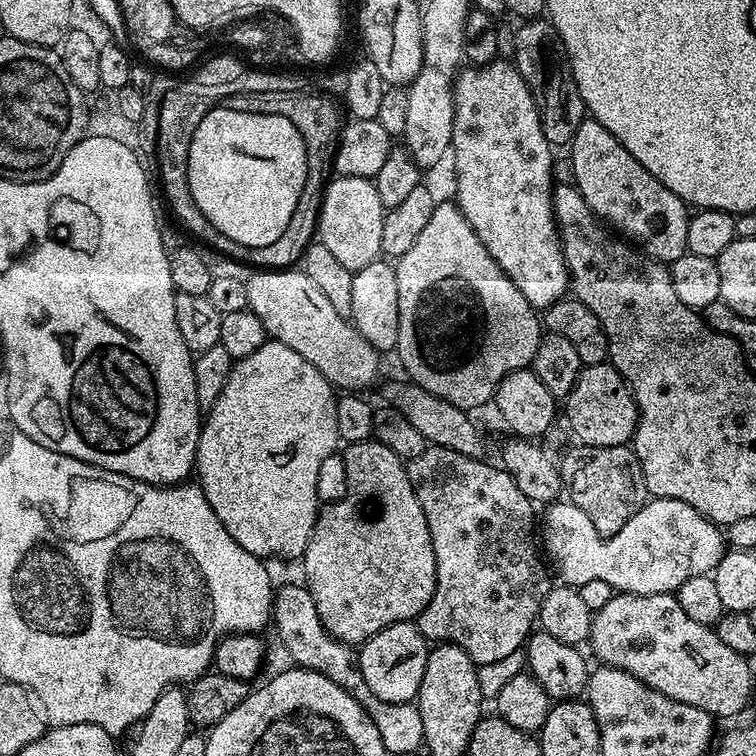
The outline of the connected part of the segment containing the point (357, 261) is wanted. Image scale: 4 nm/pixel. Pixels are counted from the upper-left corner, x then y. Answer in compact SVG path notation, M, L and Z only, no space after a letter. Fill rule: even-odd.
M337 175L329 179L320 202L318 240L352 273L362 266L370 266L380 255L382 246L382 222L386 209L378 198L375 183L366 176Z

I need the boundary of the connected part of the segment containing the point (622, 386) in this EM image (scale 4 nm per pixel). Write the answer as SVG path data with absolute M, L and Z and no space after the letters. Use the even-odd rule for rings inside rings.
M610 362L581 367L574 382L574 390L570 390L566 398L566 404L568 424L580 444L622 446L628 444L636 435L640 411L636 409L636 400L632 397L627 380L622 378L622 374L618 374L618 370Z

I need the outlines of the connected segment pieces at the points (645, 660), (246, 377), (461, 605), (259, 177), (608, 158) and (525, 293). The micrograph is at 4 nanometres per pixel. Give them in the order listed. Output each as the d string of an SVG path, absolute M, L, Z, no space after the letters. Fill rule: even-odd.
M617 591L601 609L594 612L590 645L601 665L618 670L626 670L626 674L634 674L646 686L658 690L658 694L666 694L666 698L674 698L678 702L686 702L686 706L698 706L698 710L706 710L714 718L720 716L736 716L752 700L752 668L749 657L730 650L718 638L715 627L694 622L686 610L676 601L671 592L642 594Z
M271 338L265 340L262 346L258 346L258 350L254 350L254 354L233 363L230 378L226 378L226 386L222 386L222 394L218 394L218 402L214 402L211 408L207 409L200 425L194 476L201 490L204 491L206 502L210 502L214 514L218 514L218 522L222 522L222 526L226 526L230 538L234 538L234 542L238 542L238 546L242 546L242 550L250 550L250 554L261 558L273 556L276 560L299 561L303 557L306 546L310 542L310 534L314 530L318 509L322 504L322 499L320 500L320 471L323 470L324 463L331 458L336 444L341 443L338 434L336 397L337 393L334 391L332 383L318 370L314 370L314 366L310 366L310 362L306 362L306 358L302 358L302 354L298 354L298 350L290 350L290 346Z
M430 446L418 458L409 460L406 464L408 477L412 479L416 497L426 514L426 526L430 530L430 538L434 546L434 558L436 559L436 585L434 586L434 594L430 598L428 605L416 617L414 623L420 629L420 633L423 634L425 640L429 642L456 644L462 650L466 650L466 654L470 654L470 658L478 666L489 664L490 662L499 662L501 658L507 658L508 655L519 652L525 647L526 637L537 627L540 619L542 598L546 598L550 587L550 581L548 581L549 569L542 559L542 552L538 547L537 533L536 536L532 533L535 528L536 531L538 528L538 516L536 518L535 514L532 513L534 511L532 501L526 498L526 494L522 494L522 490L518 490L514 478L509 472L505 472L503 467L497 466L495 463L493 463L494 465L483 464L484 462L483 459L475 456L463 456L461 452L455 452L449 448Z
M214 106L202 122L198 122L198 130L194 130L188 159L188 181L198 210L202 210L204 217L226 234L226 238L247 248L270 246L270 242L278 242L286 226L290 226L290 218L306 182L306 146L302 134L298 134L290 118L265 112L246 114L226 106Z
M585 118L574 134L570 151L576 189L582 194L582 198L586 198L586 206L590 206L590 210L601 221L607 222L621 237L627 238L662 264L670 266L684 256L688 251L686 230L690 215L689 205L678 198L678 194L662 186L662 182L658 182L658 178L654 178L654 174L650 174L650 170L646 170L646 166L642 166L642 162L638 162L638 158L634 158L634 154L630 154L630 150L626 150L626 146L622 146L622 142L614 138L614 134L610 134L610 130L606 130L606 126L602 126L597 120Z
M495 59L488 64L479 66L464 66L459 69L452 85L452 105L454 106L454 130L452 131L451 159L456 159L456 203L462 210L462 214L470 222L470 226L478 234L482 246L498 262L498 266L522 290L522 296L530 306L537 310L543 310L554 302L565 299L570 292L570 277L568 263L564 260L564 249L560 246L560 231L556 229L556 215L552 209L552 193L554 191L552 179L552 161L554 159L553 145L549 144L546 134L542 134L542 122L540 121L540 109L536 106L536 99L528 88L528 83L522 78L515 63L507 59Z

